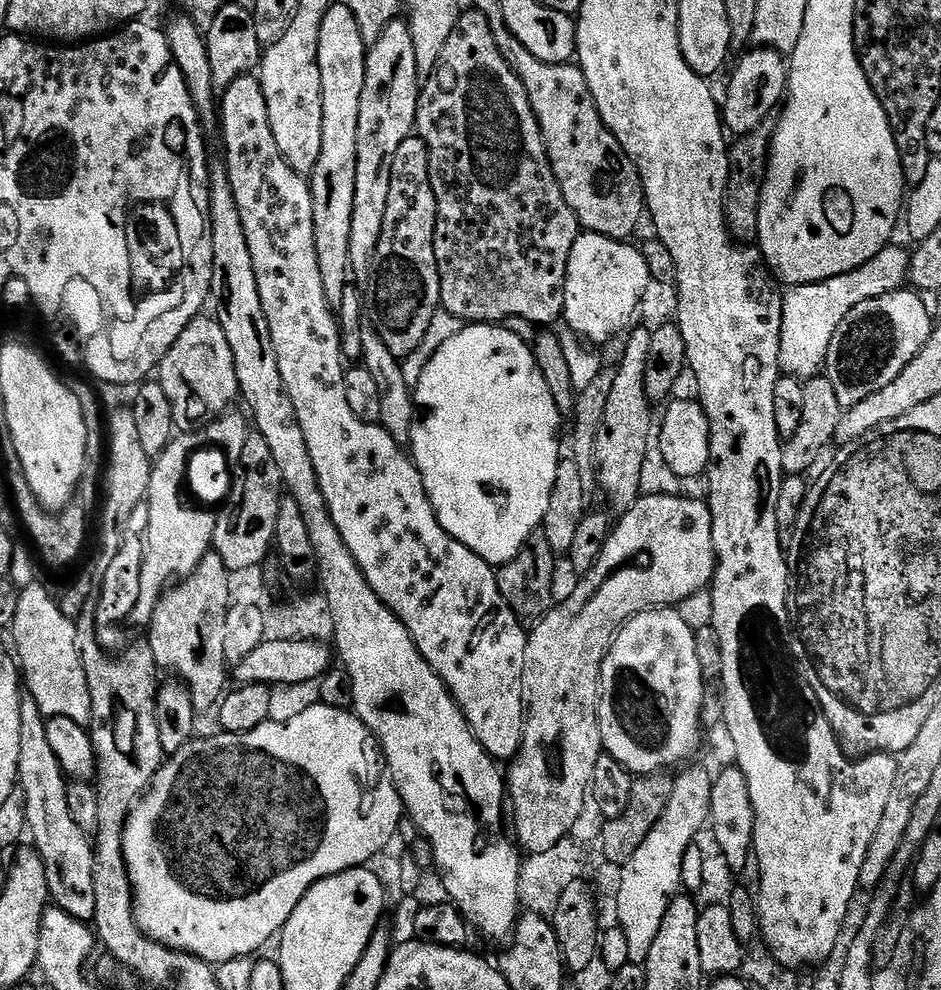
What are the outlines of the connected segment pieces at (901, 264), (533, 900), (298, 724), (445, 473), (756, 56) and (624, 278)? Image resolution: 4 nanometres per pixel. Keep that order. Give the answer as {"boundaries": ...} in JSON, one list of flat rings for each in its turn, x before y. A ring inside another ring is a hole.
{"boundaries":[[[889,246,883,248,878,255,870,258,861,268,823,280,817,284,797,284,784,297,784,313,782,314,782,334,780,335,780,370,786,376,807,378,817,375,824,367,824,359,830,346,830,338,834,338,834,330,842,326,842,318,858,306,858,302,866,302,870,298,878,298,882,294,903,289,909,279,910,252,907,248]],[[592,795,583,802,582,812,562,842,548,851,531,853,522,863,519,876,520,902,525,911,551,917,562,893,571,882,586,876,590,864,603,861,602,834,607,824,599,803]],[[316,703,284,724,265,722,244,733,221,731,219,735,208,736,205,740,194,738,182,746,182,750,171,753,160,765,160,773,152,780,148,791,132,809,124,827,124,860,128,866,128,880,132,884,136,924,146,936,159,944,176,948,179,952,189,952,213,966,228,964,239,956,258,951,271,936,273,939,279,933,290,914,294,914,298,902,302,902,304,895,319,880,367,865,368,860,401,831,400,816,402,820,405,815,404,804,395,782,389,777,376,737,351,711]],[[469,323,446,346,442,346,430,358,426,370,422,370,422,378,414,385,414,403,418,409,416,420,412,423,410,456,416,462,416,469,422,474,422,482,426,486,426,494,434,506,434,514,438,522,458,542,462,542,478,558,486,563,499,566,510,562,524,548,524,543,532,537,533,532,543,525,544,515,550,506,551,491,555,486,555,475,562,459,560,453,560,420,562,414,554,402,554,394,550,394,550,386,546,386,546,378,542,378,542,370,538,370,538,362,534,358,529,341,518,338,506,326,495,324]],[[756,46,753,49,753,52,745,51,745,56,737,62,728,80,728,93,724,100,722,96,722,123,733,137,744,136,754,130,766,114,777,111,788,90,789,65,785,57,774,48]],[[581,231,574,250,570,250,566,270,563,323,589,345,604,344,633,323,635,307,652,283,646,258,639,247,597,232]]]}

